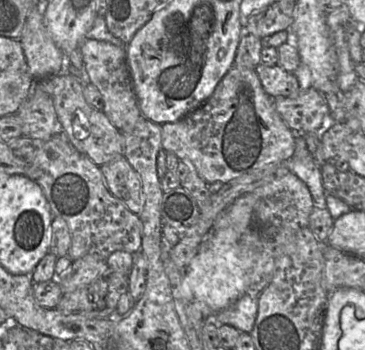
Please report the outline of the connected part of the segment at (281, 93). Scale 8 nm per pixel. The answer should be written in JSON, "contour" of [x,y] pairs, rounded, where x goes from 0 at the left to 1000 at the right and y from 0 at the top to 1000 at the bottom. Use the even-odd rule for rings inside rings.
{"contour":[[[707,183],[699,203],[726,263],[742,277],[805,277],[822,243],[805,209],[778,200],[762,183]]]}

